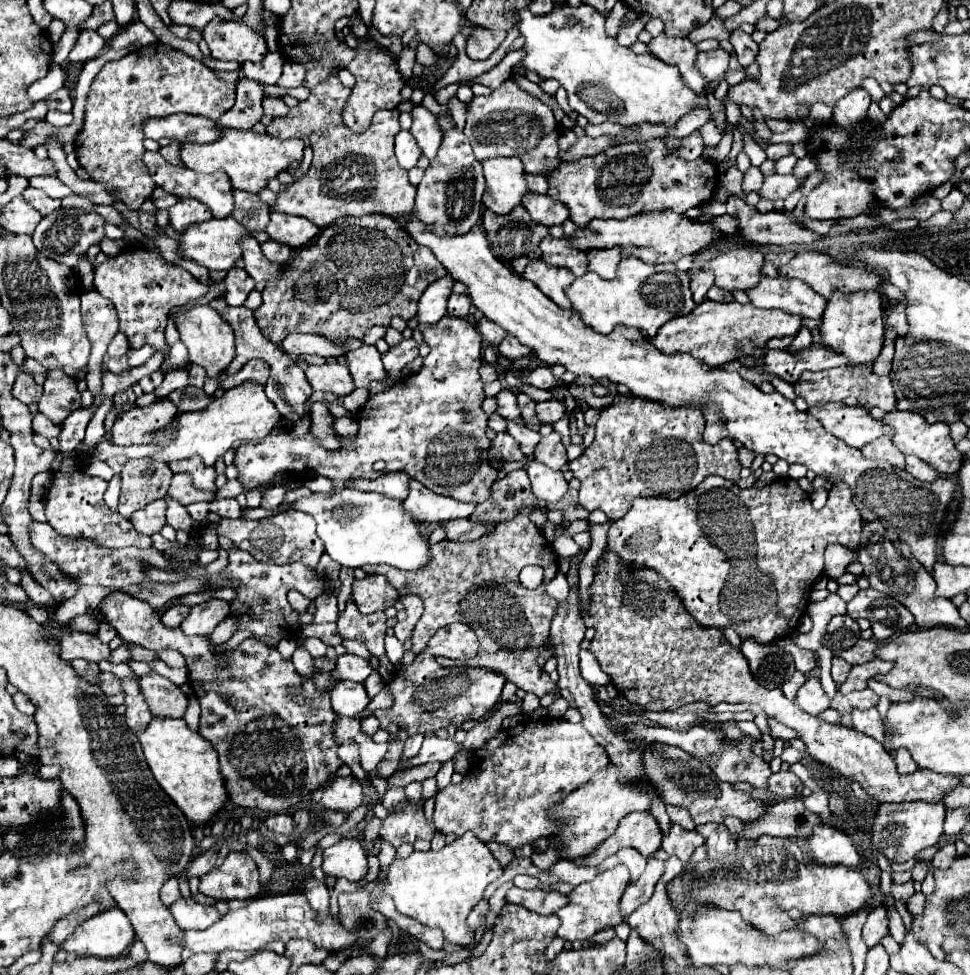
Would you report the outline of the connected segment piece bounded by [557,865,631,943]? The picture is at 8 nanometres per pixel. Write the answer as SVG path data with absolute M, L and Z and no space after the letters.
M617 865L615 869L609 869L609 871L603 871L603 873L597 873L597 877L591 881L591 883L581 883L577 885L567 897L571 899L569 905L565 905L557 915L561 919L561 927L559 927L559 937L567 939L567 941L585 941L585 939L591 939L595 933L607 929L607 927L617 927L621 925L625 919L621 915L621 909L619 909L619 901L621 901L621 895L623 891L627 889L631 881L631 875L629 875L629 869L625 865Z

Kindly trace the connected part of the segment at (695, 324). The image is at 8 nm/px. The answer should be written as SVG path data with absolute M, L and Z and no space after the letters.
M705 299L689 315L675 317L669 323L665 323L655 337L649 337L645 333L643 337L667 355L683 351L693 355L697 361L705 363L707 367L717 367L723 363L737 361L741 355L749 355L753 347L765 347L767 341L773 337L797 335L799 329L801 329L799 315L785 315L785 311L757 309L751 303L749 305L741 305L737 301L717 303Z

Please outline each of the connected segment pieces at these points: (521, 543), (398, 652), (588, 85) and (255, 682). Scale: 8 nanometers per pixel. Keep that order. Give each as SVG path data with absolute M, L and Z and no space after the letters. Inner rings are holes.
M525 509L513 519L499 523L489 535L483 535L477 541L441 541L433 545L431 551L435 559L421 571L401 571L387 565L369 565L365 571L383 573L401 595L417 593L423 599L425 613L415 625L411 637L413 653L425 651L437 629L463 621L473 627L481 643L477 657L471 659L473 667L487 667L503 673L507 681L515 683L519 689L543 697L557 689L557 683L543 673L543 663L551 657L551 651L543 645L549 637L557 601L545 593L545 583L537 589L525 589L519 583L519 571L525 565L541 565L545 577L553 577L557 573L559 557L551 543L531 523L529 511L531 509ZM447 553L453 553L453 557Z
M387 635L385 637L385 649L387 649L387 657L389 657L389 661L395 665L395 663L399 663L401 661L401 657L403 657L403 653L405 653L405 649L403 649L403 643L395 637L395 635Z
M583 3L583 5L577 7L577 9L573 9L573 7L561 7L561 9L553 9L549 15L531 15L531 11L521 11L517 25L519 25L519 29L521 29L521 35L525 37L523 49L527 51L527 57L523 59L521 67L539 73L539 77L543 77L543 79L557 79L557 81L565 87L565 91L569 93L569 105L571 105L571 109L575 109L579 115L585 115L591 123L605 123L605 121L621 123L621 125L641 125L641 123L651 123L651 125L655 125L655 123L661 123L661 125L665 125L665 127L675 127L677 121L679 121L683 115L687 115L687 113L689 113L691 109L695 109L695 107L705 107L705 103L707 103L707 95L705 95L705 93L697 95L697 93L689 91L689 87L685 87L685 85L681 83L681 75L679 75L677 67L671 67L671 65L667 65L667 63L661 63L659 59L653 59L653 55L647 55L647 53L645 53L645 55L635 55L631 49L621 47L621 45L617 43L617 39L607 37L607 33L605 33L605 17L603 17L595 7L591 7L591 5L585 5L585 3Z
M113 593L105 601L101 601L95 611L95 617L101 623L109 623L111 627L115 627L115 631L119 633L119 637L123 637L125 643L137 643L151 651L173 649L187 659L187 669L191 675L189 683L201 703L199 733L219 753L221 773L227 779L229 797L237 807L257 809L265 815L287 813L295 809L305 795L321 789L329 781L329 777L333 777L343 765L337 755L339 743L333 737L333 729L339 715L333 711L329 697L337 679L331 679L331 685L321 691L315 687L313 675L299 675L291 659L283 659L275 647L267 647L257 639L245 639L231 651L219 651L219 647L213 645L205 635L189 637L179 627L165 627L159 615L145 601L139 601L125 593Z

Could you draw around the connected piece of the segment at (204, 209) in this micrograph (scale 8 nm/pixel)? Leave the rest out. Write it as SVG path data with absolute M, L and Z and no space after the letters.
M179 199L177 205L169 209L169 219L177 231L185 231L195 223L213 219L213 215L211 215L211 209L197 199Z

